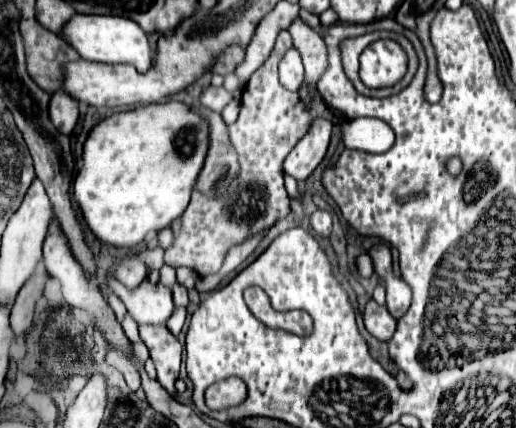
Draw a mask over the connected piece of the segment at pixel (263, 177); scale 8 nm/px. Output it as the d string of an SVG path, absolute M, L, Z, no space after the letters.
M281 30L267 62L257 72L253 72L251 80L245 86L237 122L227 128L229 140L239 156L239 174L235 178L237 184L231 184L229 192L225 192L221 198L209 198L197 188L193 190L187 210L171 224L175 240L165 250L165 264L173 268L187 266L199 276L217 274L223 266L227 252L233 246L257 236L259 232L275 226L279 220L289 216L291 202L283 184L283 160L307 134L315 118L327 118L327 114L331 114L329 118L333 120L333 114L337 112L321 98L319 92L317 110L311 110L301 100L299 90L291 92L279 82L277 64L285 52L287 30Z

